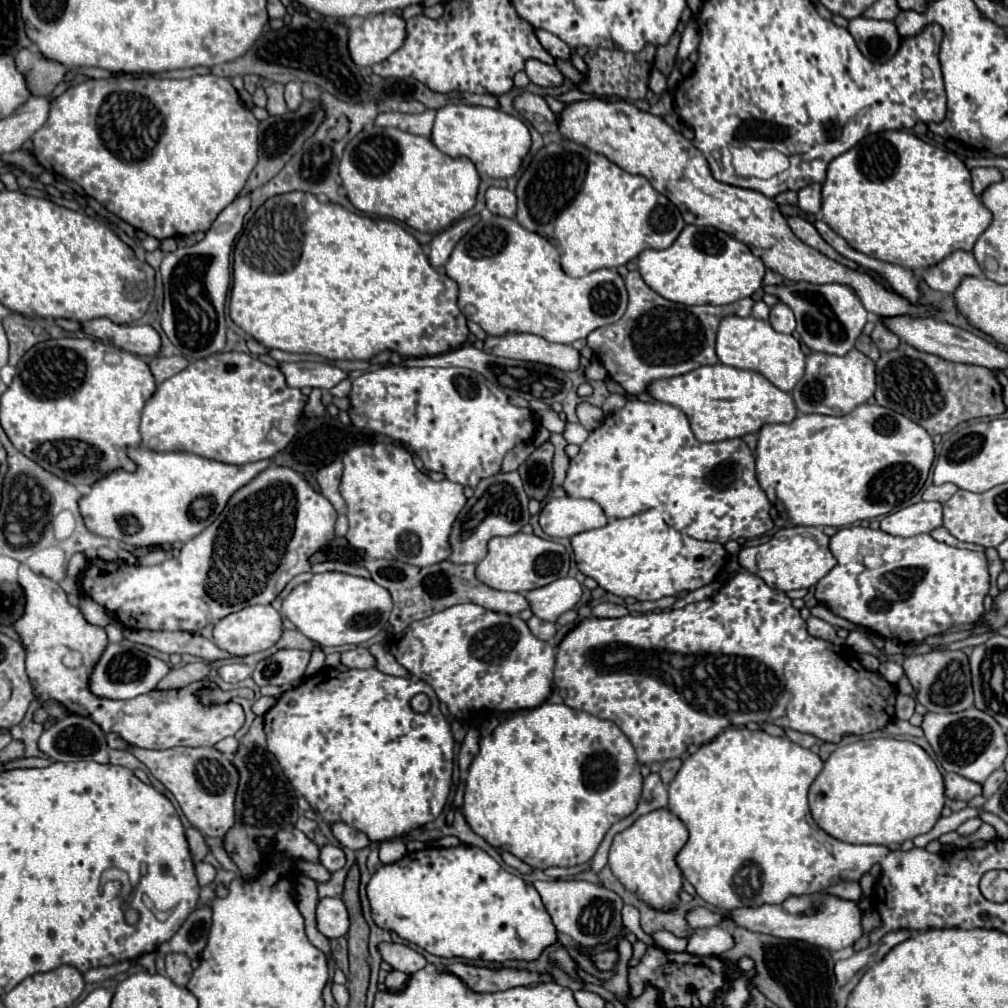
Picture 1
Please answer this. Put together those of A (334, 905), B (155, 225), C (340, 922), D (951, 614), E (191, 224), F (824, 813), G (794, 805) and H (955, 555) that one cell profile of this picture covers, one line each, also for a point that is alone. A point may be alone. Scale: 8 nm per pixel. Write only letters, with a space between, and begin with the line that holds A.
A C
B E
D H
F
G

